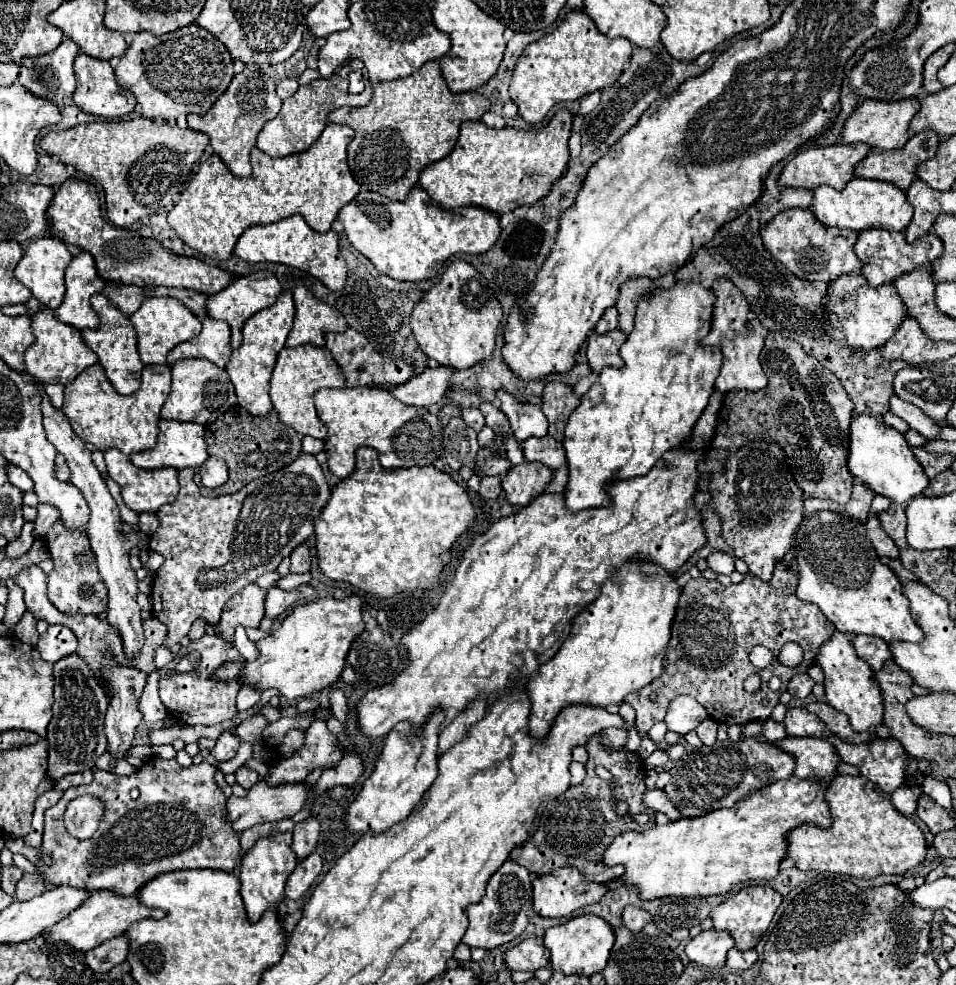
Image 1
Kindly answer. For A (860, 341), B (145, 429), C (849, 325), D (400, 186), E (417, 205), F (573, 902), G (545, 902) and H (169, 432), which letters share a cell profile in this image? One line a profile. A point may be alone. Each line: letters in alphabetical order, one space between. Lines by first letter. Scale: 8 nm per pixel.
A C
B
D
E
F G
H

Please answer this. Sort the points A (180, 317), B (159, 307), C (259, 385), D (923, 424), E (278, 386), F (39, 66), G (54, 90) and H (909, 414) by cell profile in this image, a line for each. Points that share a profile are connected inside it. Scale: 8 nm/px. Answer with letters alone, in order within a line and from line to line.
A B
C
D H
E
F G

